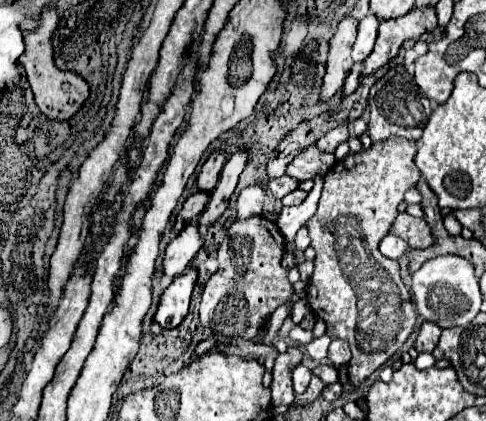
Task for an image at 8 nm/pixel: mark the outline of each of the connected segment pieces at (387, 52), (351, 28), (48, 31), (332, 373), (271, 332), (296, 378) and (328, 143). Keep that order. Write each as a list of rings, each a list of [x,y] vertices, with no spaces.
[[[427,6],[423,10],[411,10],[409,14],[387,20],[387,22],[383,20],[379,26],[379,36],[377,36],[375,48],[373,48],[371,56],[363,62],[359,80],[375,74],[379,68],[389,64],[389,60],[397,56],[401,44],[407,38],[421,38],[423,34],[433,32],[435,28],[437,28],[437,16],[431,6]]]
[[[347,16],[341,20],[335,36],[331,38],[331,50],[327,60],[327,72],[323,78],[319,100],[329,100],[335,96],[335,92],[345,84],[345,78],[351,72],[353,60],[351,60],[351,48],[355,44],[357,36],[357,20]]]
[[[55,6],[45,8],[41,14],[39,28],[33,30],[31,34],[25,34],[25,52],[19,58],[19,62],[23,64],[23,68],[27,72],[27,80],[33,90],[35,104],[39,106],[39,110],[47,118],[53,118],[53,120],[71,120],[81,110],[85,100],[89,98],[89,84],[75,72],[65,72],[65,70],[55,68],[53,56],[51,56],[53,54],[51,36],[57,28],[57,22],[59,22],[59,14],[57,14]]]
[[[319,364],[319,366],[313,368],[311,372],[313,372],[315,376],[319,376],[319,378],[323,380],[323,384],[335,384],[335,382],[339,380],[339,376],[337,376],[337,368],[327,366],[327,364]]]
[[[289,304],[279,306],[279,308],[271,314],[271,318],[269,318],[269,330],[267,330],[265,338],[263,338],[263,344],[271,344],[271,342],[273,342],[273,338],[277,336],[277,332],[279,332],[283,320],[289,318],[289,314],[291,314],[291,306],[289,306]]]
[[[297,364],[293,370],[293,386],[295,386],[295,394],[303,394],[307,390],[307,384],[311,380],[311,372],[309,368],[305,368],[303,364]]]
[[[341,122],[337,128],[333,128],[331,132],[327,132],[327,134],[317,142],[317,148],[319,148],[321,152],[329,152],[329,154],[333,154],[333,152],[337,150],[337,146],[339,146],[341,142],[347,142],[347,140],[349,140],[347,124]]]

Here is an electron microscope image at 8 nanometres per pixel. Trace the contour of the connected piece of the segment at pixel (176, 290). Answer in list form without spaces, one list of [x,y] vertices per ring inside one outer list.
[[[189,270],[177,276],[163,292],[161,304],[155,314],[155,322],[161,328],[177,328],[189,310],[189,298],[197,280],[197,272]]]

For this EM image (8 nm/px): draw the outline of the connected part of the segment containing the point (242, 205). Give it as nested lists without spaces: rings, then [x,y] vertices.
[[[259,184],[243,188],[237,198],[237,218],[259,216],[263,210],[263,198],[265,198],[265,192]]]

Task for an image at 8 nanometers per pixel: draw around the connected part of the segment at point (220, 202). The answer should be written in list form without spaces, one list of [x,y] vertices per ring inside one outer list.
[[[243,150],[235,152],[225,162],[223,172],[219,176],[219,182],[217,182],[215,190],[211,192],[211,200],[209,200],[207,208],[205,208],[205,212],[199,216],[199,226],[201,228],[207,228],[209,224],[213,224],[225,212],[227,202],[229,202],[229,198],[231,198],[231,194],[233,194],[233,190],[237,186],[237,180],[241,176],[245,164],[247,164],[247,152],[243,152]]]

